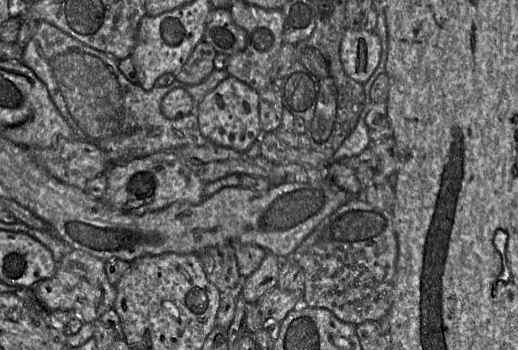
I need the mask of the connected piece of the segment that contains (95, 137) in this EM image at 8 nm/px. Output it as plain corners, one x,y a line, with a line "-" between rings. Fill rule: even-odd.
39,22
35,34
24,49
22,62
47,86
51,99
76,137
102,149
111,166
159,151
173,151
188,145
204,146
210,142
200,132
196,108
180,119
164,116
161,104
164,97
173,90
172,85
155,85
150,91
144,90
124,75
118,66
119,60
84,44
48,22

